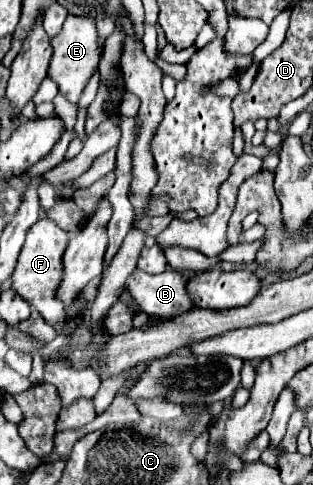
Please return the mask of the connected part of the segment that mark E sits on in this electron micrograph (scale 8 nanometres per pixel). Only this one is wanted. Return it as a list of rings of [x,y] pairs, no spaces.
[[[68,16],[62,26],[62,32],[58,36],[54,36],[50,40],[50,44],[52,44],[52,60],[50,60],[50,68],[48,68],[48,78],[52,78],[58,84],[60,94],[66,96],[68,102],[76,104],[86,86],[86,80],[94,74],[94,70],[98,66],[98,58],[100,58],[96,24],[94,24],[94,20],[88,20],[88,18]]]

